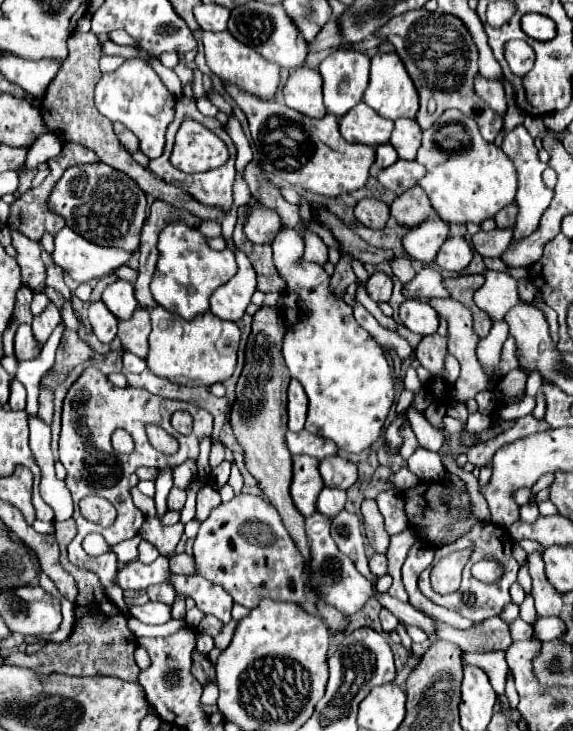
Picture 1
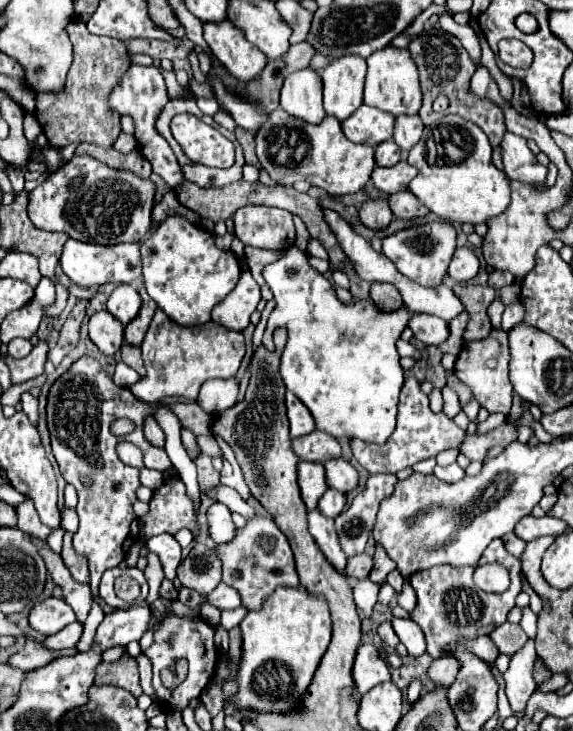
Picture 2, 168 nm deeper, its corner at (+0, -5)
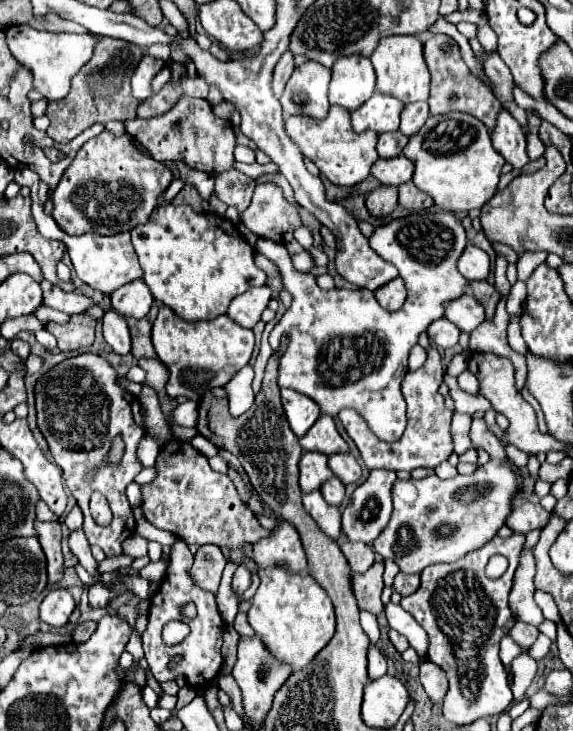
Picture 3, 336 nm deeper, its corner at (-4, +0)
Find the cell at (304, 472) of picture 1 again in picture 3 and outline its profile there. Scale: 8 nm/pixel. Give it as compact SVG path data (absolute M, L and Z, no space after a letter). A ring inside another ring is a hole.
M307 451L303 453L301 461L299 461L299 485L303 493L311 493L315 489L319 489L323 485L323 481L331 479L333 473L327 467L327 457L323 453L315 453L315 451Z

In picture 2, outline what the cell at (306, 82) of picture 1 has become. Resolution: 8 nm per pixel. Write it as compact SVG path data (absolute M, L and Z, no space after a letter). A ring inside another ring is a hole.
M311 68L289 74L281 88L281 108L293 118L319 124L325 118L321 76Z

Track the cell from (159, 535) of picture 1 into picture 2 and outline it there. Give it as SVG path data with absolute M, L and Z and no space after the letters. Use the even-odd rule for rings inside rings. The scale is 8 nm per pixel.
M149 554L149 564L145 568L145 578L149 582L149 596L147 596L147 602L151 604L151 600L159 598L159 586L163 582L163 566L159 562L159 558L155 554Z

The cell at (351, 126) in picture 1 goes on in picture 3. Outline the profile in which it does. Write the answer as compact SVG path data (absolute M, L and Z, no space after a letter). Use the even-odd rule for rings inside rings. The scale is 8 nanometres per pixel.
M375 91L369 101L351 113L351 125L357 133L363 133L367 129L373 129L375 133L397 131L401 109L403 103L399 99Z

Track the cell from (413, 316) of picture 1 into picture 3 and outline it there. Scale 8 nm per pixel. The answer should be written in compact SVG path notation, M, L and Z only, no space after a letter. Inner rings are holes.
M441 317L439 321L433 321L433 323L427 327L429 339L433 341L433 345L437 345L437 347L441 347L441 349L447 349L447 347L457 345L459 333L461 333L459 327L453 325L451 321L447 321L445 317Z

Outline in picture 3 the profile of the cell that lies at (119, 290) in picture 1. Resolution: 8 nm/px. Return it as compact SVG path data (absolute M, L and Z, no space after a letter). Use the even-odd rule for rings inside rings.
M141 279L131 281L119 287L115 293L111 293L111 307L123 317L141 319L149 313L151 303L153 303L153 295Z

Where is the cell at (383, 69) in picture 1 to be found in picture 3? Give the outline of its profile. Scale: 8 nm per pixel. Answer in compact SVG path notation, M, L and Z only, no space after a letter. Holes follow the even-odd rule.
M397 35L397 37L383 37L369 57L375 73L377 73L377 91L393 97L401 97L399 101L413 103L425 101L429 97L429 71L423 59L423 43L413 35ZM409 97L409 99L405 99Z

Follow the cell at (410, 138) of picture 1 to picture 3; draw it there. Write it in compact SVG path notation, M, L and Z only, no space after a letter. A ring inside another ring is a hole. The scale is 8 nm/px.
M419 101L419 103L409 103L405 105L403 113L401 113L401 131L411 137L415 133L419 133L419 129L425 125L429 117L429 107L427 101Z

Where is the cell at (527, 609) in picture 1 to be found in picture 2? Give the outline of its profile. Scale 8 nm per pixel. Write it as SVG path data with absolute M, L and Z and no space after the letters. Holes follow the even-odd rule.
M529 640L513 658L509 664L509 670L503 674L505 678L505 694L509 698L509 704L513 710L525 710L525 704L529 696L535 690L535 678L533 678L533 666L537 660L537 652L533 646L533 640Z

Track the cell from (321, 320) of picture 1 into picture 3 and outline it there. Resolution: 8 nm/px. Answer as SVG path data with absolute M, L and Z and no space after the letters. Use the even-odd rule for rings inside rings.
M431 211L431 213L409 213L401 219L391 221L389 225L377 227L375 233L369 237L369 243L383 259L391 261L399 269L399 275L403 275L405 287L409 287L405 305L399 311L393 311L393 313L385 311L377 303L373 293L367 289L323 291L315 281L317 277L311 273L297 271L291 263L287 249L275 241L259 239L255 245L255 251L263 253L267 259L271 259L277 265L283 281L283 289L293 295L291 307L283 313L283 317L279 319L279 323L273 327L269 335L269 345L277 349L281 335L289 333L289 347L279 359L279 379L277 379L279 387L289 387L293 391L299 391L311 397L321 407L321 413L331 417L337 417L343 409L355 409L381 441L391 443L403 435L403 429L407 423L407 405L403 401L401 381L407 373L409 351L417 343L417 335L423 333L431 321L443 317L443 303L447 299L455 299L463 295L463 287L467 285L467 279L457 271L457 259L461 257L467 245L467 239L465 239L465 229L461 221L453 213Z

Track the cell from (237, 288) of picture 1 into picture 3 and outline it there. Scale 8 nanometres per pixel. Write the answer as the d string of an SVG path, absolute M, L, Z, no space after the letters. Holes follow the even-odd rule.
M251 287L247 289L247 293L241 293L239 297L235 297L229 305L227 315L239 323L241 327L251 329L259 319L263 309L267 307L271 299L271 289L269 287Z

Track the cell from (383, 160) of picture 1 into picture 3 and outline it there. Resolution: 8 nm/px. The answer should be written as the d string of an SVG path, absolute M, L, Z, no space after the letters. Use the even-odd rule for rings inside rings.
M401 131L381 133L381 135L379 135L379 143L377 143L379 157L383 157L383 159L391 159L391 157L401 155L403 147L407 145L407 141L409 141L409 139L407 139Z

